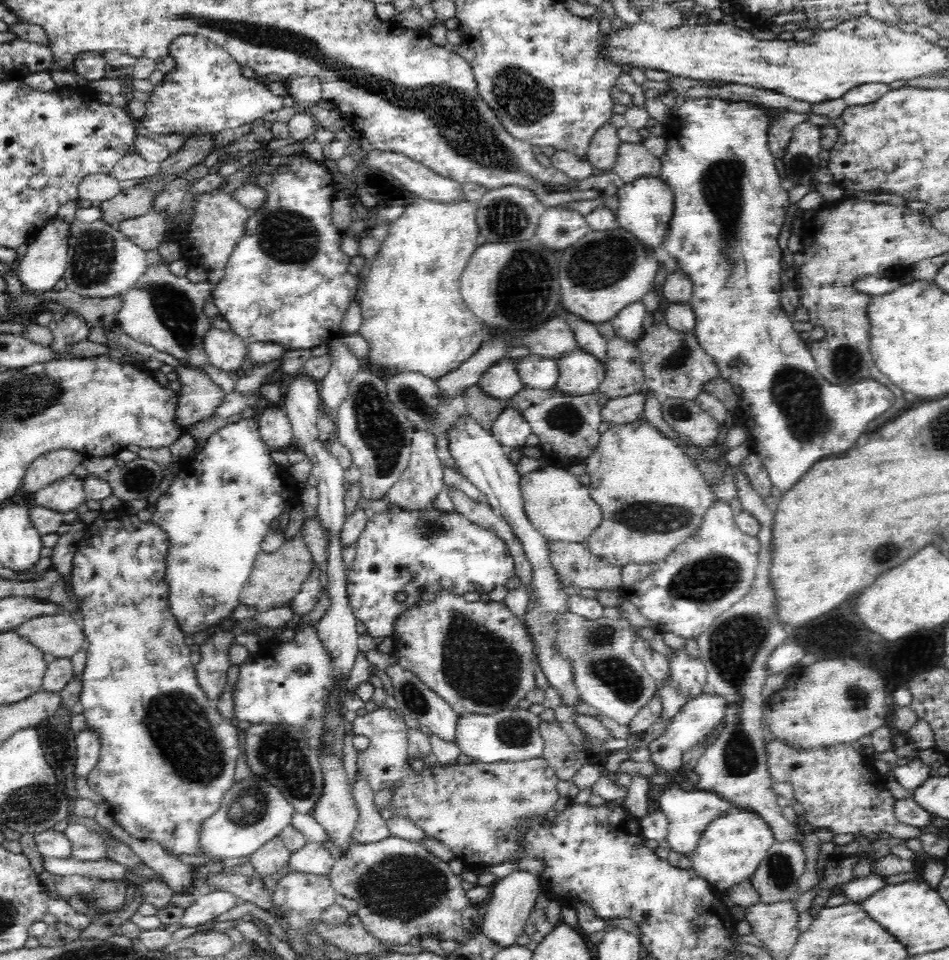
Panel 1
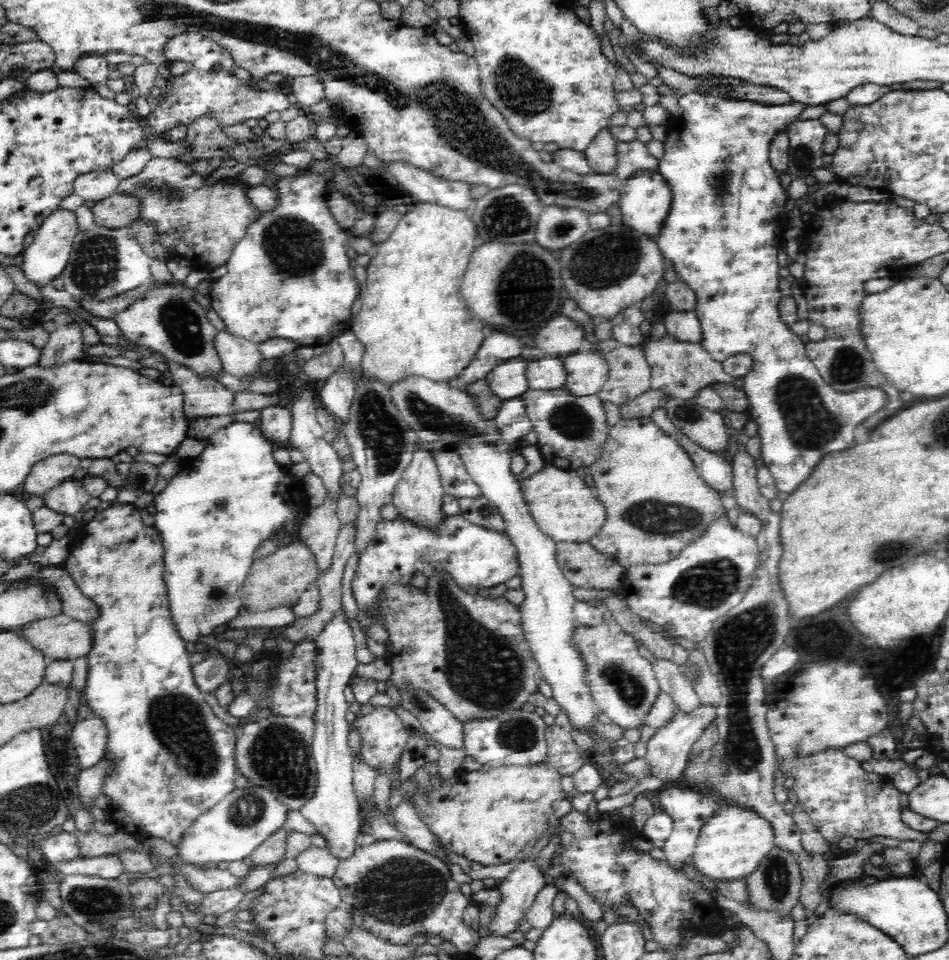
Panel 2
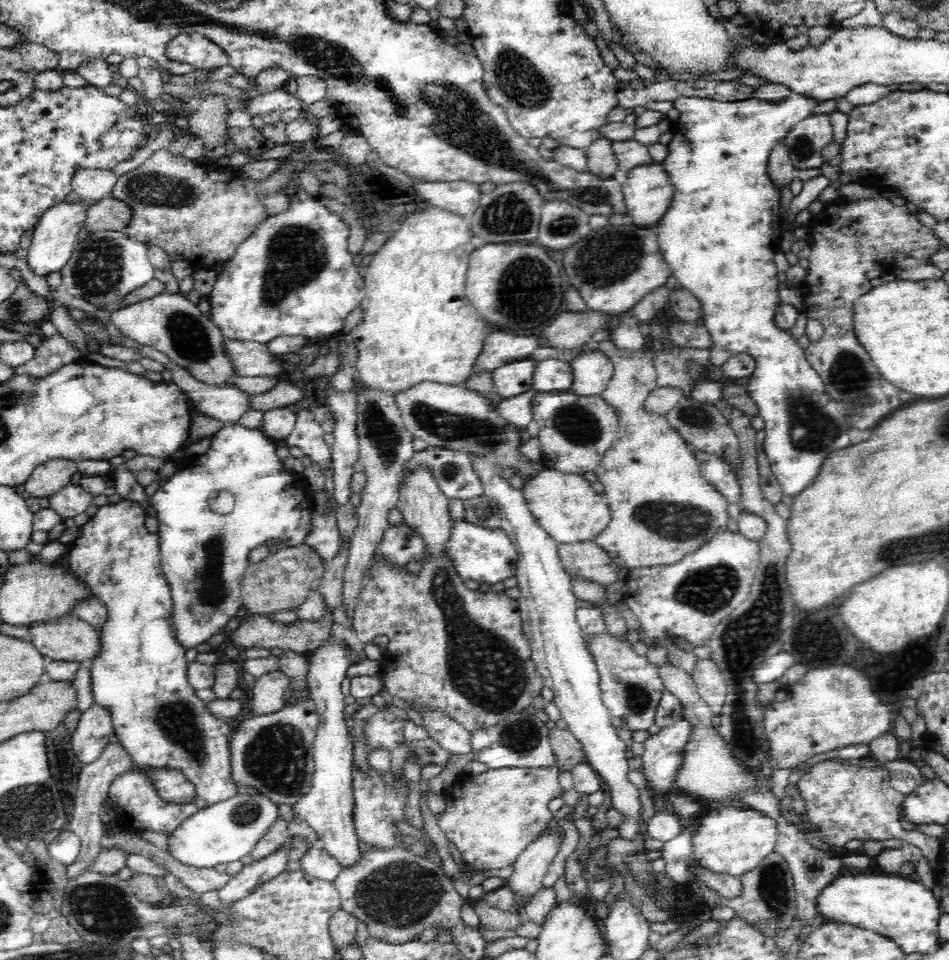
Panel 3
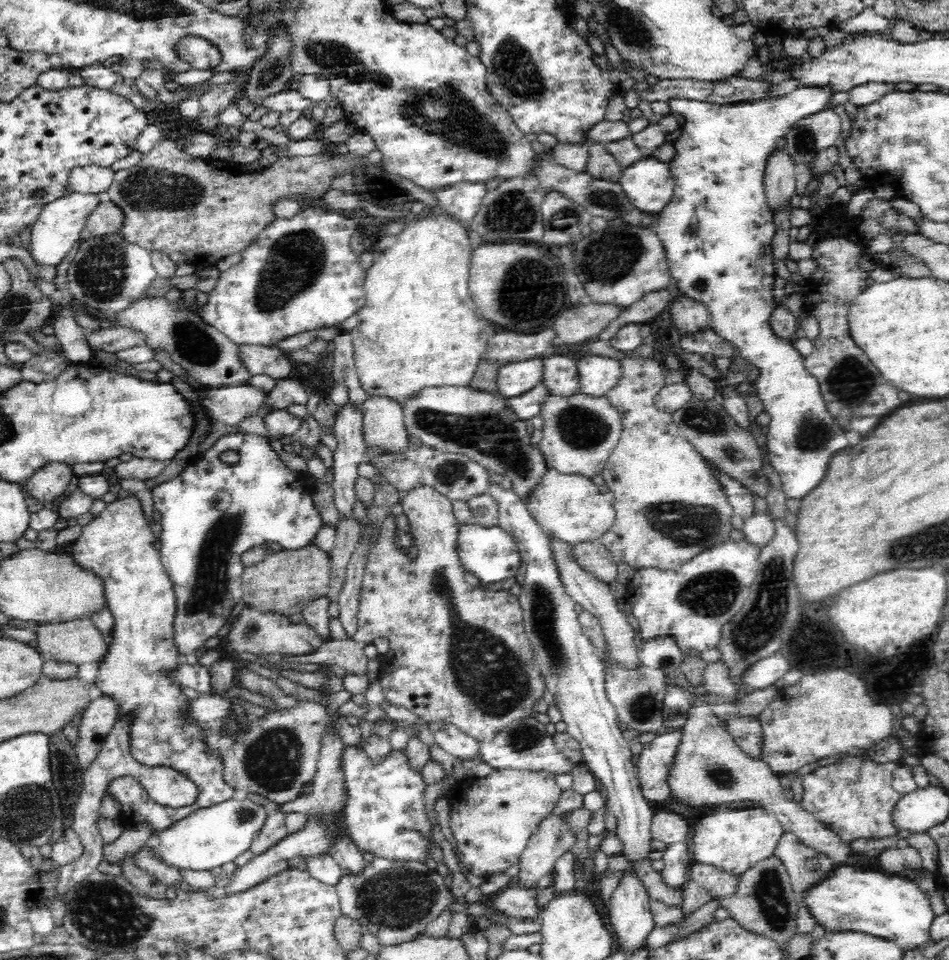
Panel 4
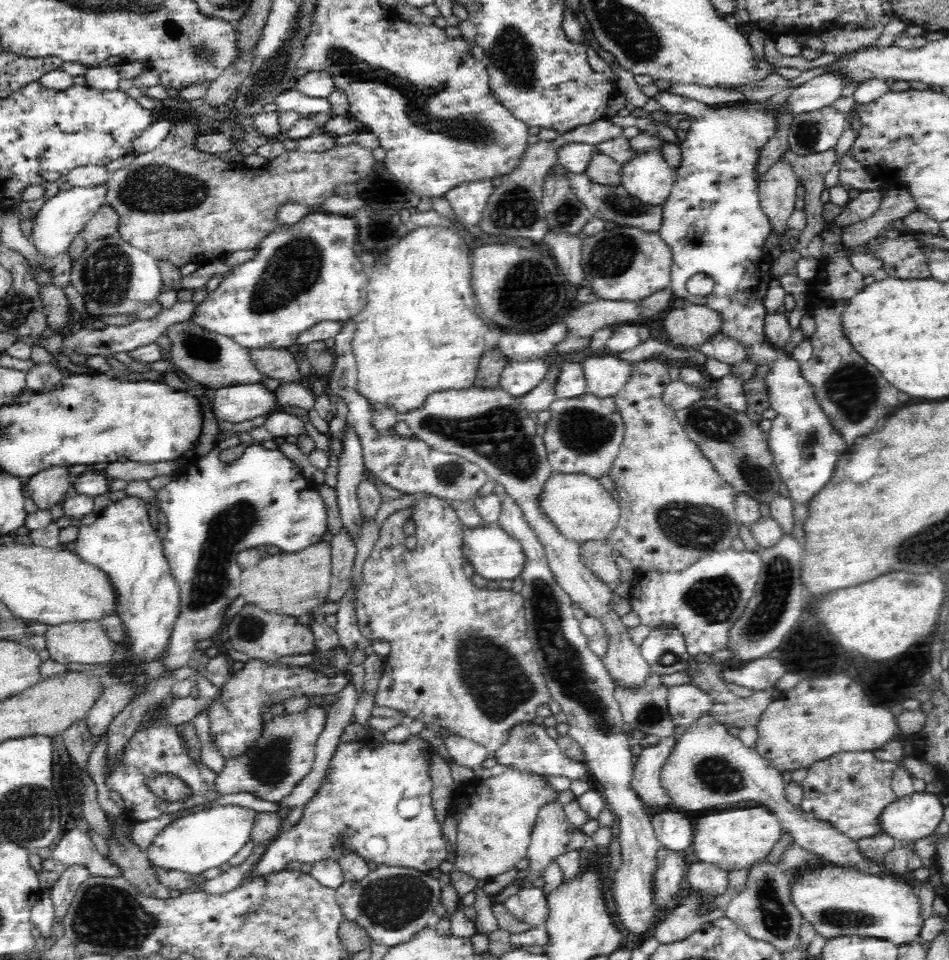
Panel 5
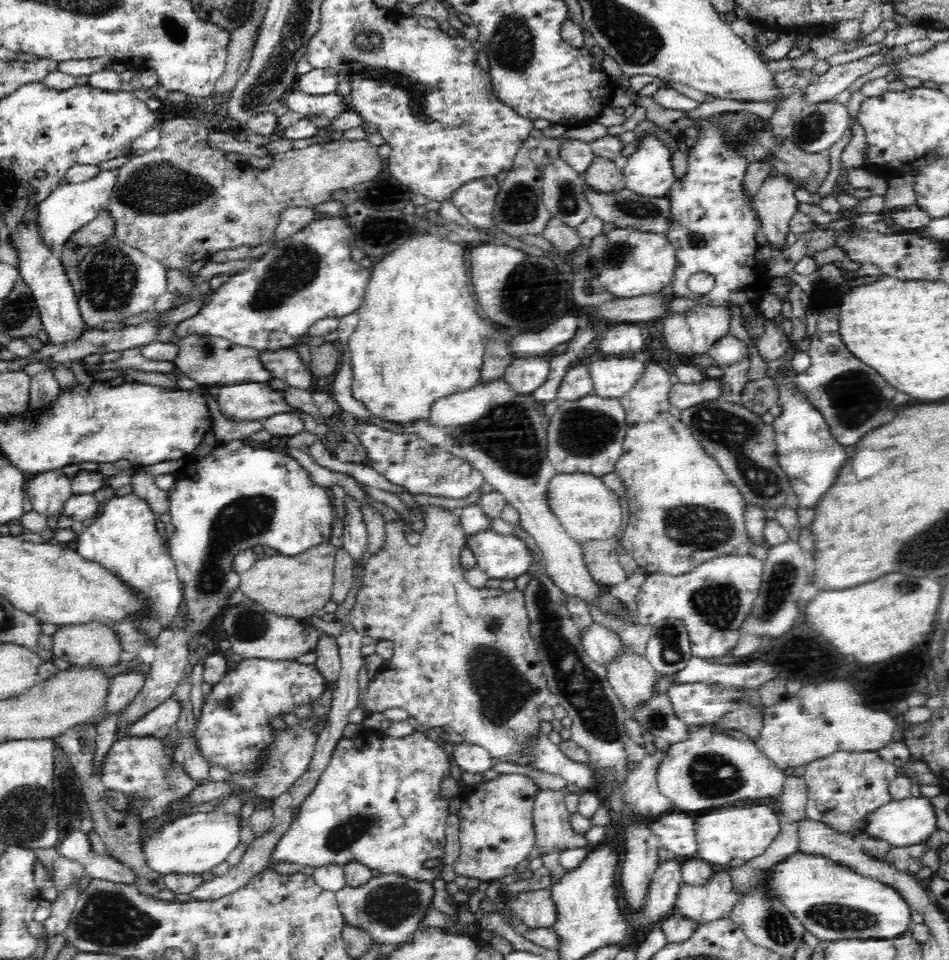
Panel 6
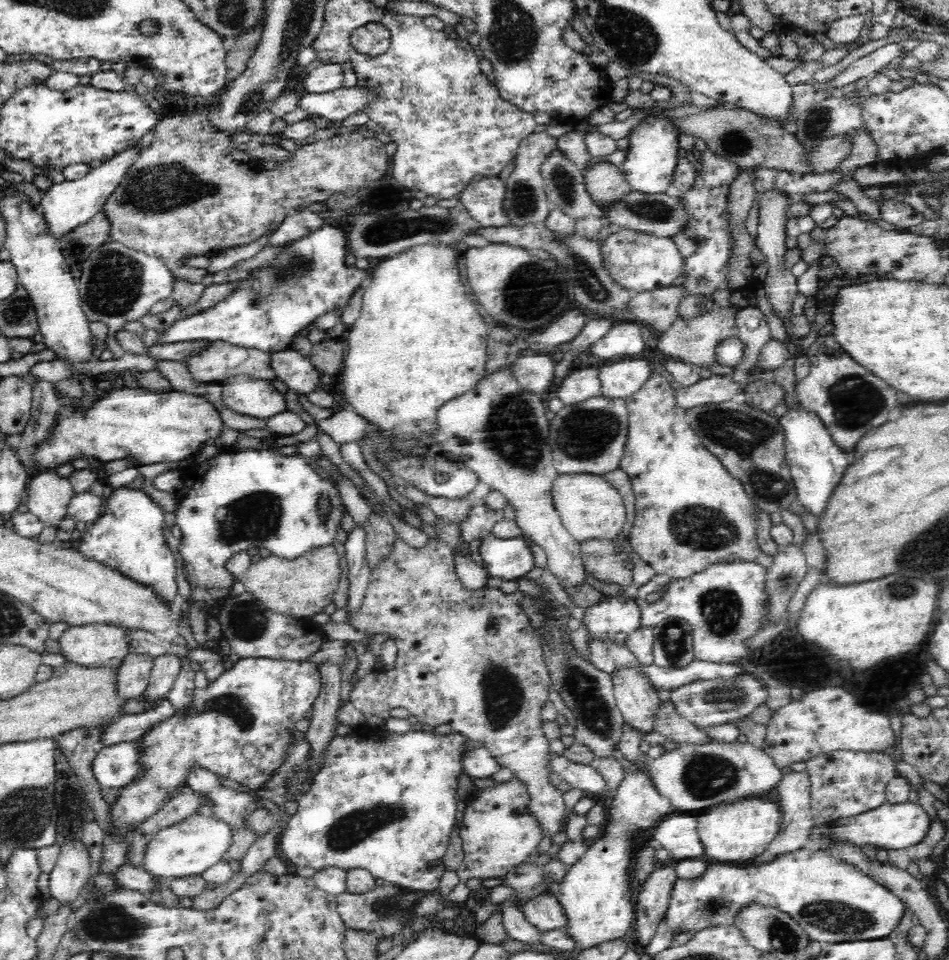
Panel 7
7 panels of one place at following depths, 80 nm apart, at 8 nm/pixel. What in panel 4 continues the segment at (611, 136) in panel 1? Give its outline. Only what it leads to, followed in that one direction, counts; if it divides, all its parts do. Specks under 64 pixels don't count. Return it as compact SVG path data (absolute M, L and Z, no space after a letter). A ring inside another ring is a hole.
M595 142L589 144L588 160L585 171L596 178L603 178L607 181L620 180L623 168L614 158L614 155L608 151L605 143Z

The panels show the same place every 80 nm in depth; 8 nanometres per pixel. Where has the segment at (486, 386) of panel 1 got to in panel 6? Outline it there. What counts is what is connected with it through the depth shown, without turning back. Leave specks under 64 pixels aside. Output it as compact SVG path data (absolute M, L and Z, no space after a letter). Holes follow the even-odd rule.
M543 357L514 359L501 378L513 394L529 396L546 382L548 373L549 363Z

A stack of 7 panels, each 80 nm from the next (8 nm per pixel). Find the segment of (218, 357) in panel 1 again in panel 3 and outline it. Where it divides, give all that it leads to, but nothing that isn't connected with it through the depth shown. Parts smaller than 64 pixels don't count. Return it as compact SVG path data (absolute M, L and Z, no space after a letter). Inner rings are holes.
M224 339L224 353L238 377L274 376L282 374L282 362L272 357L266 345L253 341Z

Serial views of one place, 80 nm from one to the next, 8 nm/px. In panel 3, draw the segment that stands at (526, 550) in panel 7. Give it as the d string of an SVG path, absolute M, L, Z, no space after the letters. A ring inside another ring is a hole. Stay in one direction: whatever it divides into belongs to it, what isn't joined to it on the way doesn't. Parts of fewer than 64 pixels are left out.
M452 519L449 535L443 544L443 556L463 582L474 580L479 584L496 584L515 576L519 556L510 537L500 528L489 529L464 519Z

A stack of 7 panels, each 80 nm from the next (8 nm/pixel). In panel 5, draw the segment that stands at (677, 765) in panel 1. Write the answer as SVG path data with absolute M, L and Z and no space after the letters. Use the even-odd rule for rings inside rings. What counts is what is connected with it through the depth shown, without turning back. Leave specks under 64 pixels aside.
M674 735L660 737L658 744L642 749L634 766L632 787L654 814L657 808L664 809L671 802L668 791L662 787L660 774L676 742Z

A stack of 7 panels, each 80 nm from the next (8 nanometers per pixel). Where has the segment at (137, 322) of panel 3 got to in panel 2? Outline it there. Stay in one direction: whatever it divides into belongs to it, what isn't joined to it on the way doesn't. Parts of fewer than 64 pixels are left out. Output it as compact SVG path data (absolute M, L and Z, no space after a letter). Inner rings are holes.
M153 274L141 286L144 290L114 318L124 337L164 354L170 361L201 376L214 379L216 373L223 371L212 348L212 340L218 330L206 318L204 307L194 300L198 288L188 288L183 281L158 281Z

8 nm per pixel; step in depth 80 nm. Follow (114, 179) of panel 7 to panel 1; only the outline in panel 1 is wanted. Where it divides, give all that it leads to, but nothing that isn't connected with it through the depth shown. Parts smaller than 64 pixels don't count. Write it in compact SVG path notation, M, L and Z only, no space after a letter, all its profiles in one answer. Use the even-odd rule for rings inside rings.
M57 217L52 222L48 222L40 230L40 234L35 236L34 242L28 245L26 253L22 256L22 260L17 262L17 271L21 283L24 284L26 290L45 293L52 290L58 280L62 280L67 268L67 234L70 224L70 222Z

